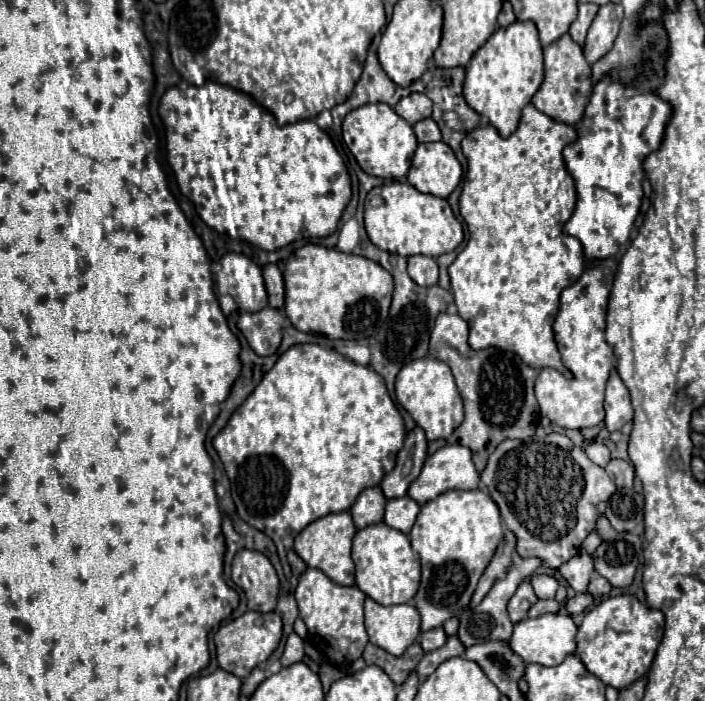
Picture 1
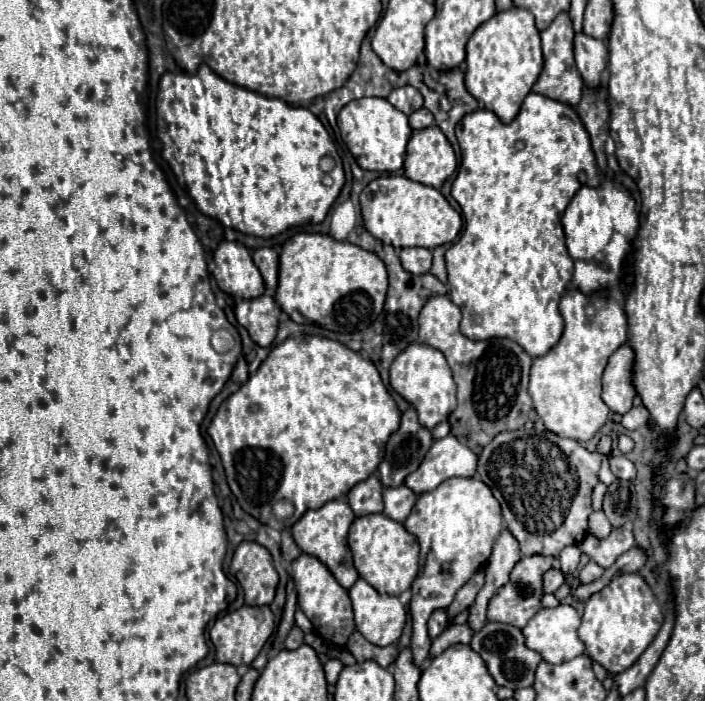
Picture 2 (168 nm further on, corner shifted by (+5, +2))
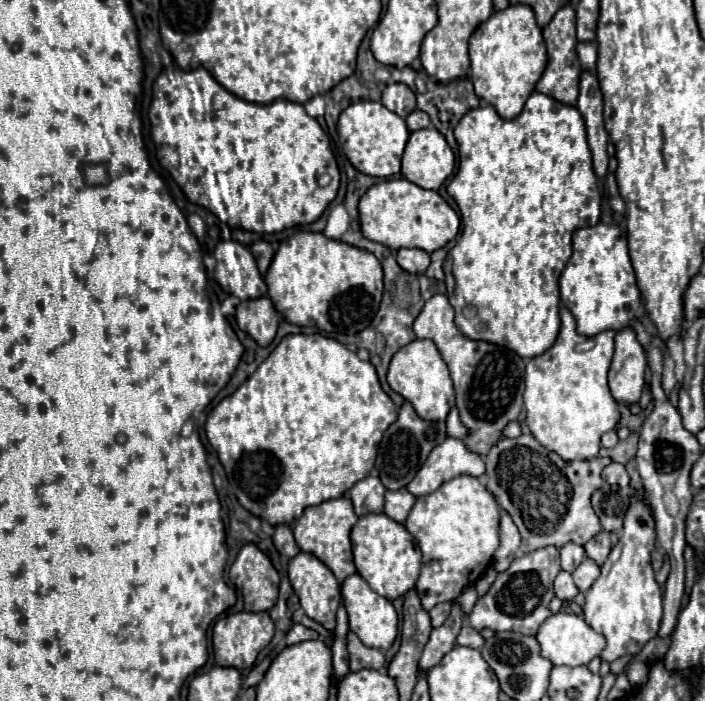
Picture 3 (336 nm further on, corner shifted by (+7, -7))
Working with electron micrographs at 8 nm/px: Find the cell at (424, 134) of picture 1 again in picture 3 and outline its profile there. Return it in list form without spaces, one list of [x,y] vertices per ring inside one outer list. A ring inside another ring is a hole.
[[[415,110],[415,112],[411,112],[411,114],[405,118],[405,122],[407,122],[407,128],[409,128],[411,132],[415,132],[415,130],[421,130],[421,128],[429,128],[429,126],[431,126],[431,120],[429,120],[429,116],[427,116],[425,112],[421,112],[421,110]]]

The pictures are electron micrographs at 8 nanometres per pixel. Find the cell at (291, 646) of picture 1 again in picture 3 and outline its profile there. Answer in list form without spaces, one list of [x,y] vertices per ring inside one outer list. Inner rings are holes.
[[[293,624],[291,630],[287,632],[287,646],[293,646],[293,644],[299,644],[299,642],[305,642],[305,640],[317,640],[317,632],[301,626],[301,624]]]

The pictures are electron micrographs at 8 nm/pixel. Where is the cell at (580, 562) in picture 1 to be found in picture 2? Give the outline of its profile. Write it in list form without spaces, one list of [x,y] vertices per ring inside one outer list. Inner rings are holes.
[[[571,545],[571,547],[565,547],[559,555],[559,569],[565,573],[565,575],[571,575],[573,571],[577,571],[579,567],[579,559],[581,559],[581,551],[577,545]]]

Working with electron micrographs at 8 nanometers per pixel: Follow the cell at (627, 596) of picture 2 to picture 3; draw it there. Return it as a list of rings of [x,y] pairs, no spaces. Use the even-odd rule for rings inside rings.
[[[643,502],[629,506],[625,528],[619,534],[617,546],[601,566],[601,576],[585,594],[585,622],[605,636],[607,646],[601,652],[603,662],[615,662],[623,656],[637,654],[651,638],[657,636],[663,618],[663,592],[655,582],[649,554],[655,548],[655,520]]]

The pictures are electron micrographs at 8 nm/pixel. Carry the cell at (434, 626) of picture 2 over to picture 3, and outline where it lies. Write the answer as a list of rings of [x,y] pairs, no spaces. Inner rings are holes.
[[[445,602],[445,604],[437,604],[431,612],[429,612],[429,616],[431,616],[431,626],[433,628],[439,628],[445,620],[447,620],[447,616],[449,616],[449,610],[451,610],[451,602]]]

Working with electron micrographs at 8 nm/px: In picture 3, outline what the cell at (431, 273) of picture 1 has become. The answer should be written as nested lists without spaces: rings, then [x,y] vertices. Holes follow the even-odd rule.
[[[403,248],[397,252],[397,264],[409,274],[425,274],[425,270],[429,268],[429,254],[417,248]]]

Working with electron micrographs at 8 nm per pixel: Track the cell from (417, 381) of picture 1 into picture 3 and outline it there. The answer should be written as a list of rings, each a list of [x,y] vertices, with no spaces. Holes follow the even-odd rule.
[[[413,340],[405,348],[401,348],[391,360],[387,382],[391,390],[395,390],[407,402],[413,404],[415,412],[423,420],[445,422],[449,410],[455,406],[455,392],[453,392],[453,382],[451,382],[447,364],[443,362],[437,346],[431,340]]]

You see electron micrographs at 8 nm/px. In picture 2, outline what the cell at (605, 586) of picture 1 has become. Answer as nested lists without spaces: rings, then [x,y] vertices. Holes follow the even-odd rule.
[[[589,561],[583,569],[581,569],[581,573],[579,573],[579,579],[581,579],[581,583],[593,583],[593,581],[597,581],[601,575],[603,575],[603,567],[599,567],[595,561]]]

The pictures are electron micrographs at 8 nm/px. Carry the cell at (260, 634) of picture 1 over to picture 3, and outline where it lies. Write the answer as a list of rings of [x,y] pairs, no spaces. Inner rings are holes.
[[[237,612],[221,616],[213,626],[213,656],[219,666],[231,666],[237,670],[249,670],[257,660],[257,654],[273,638],[273,620],[267,612]]]

